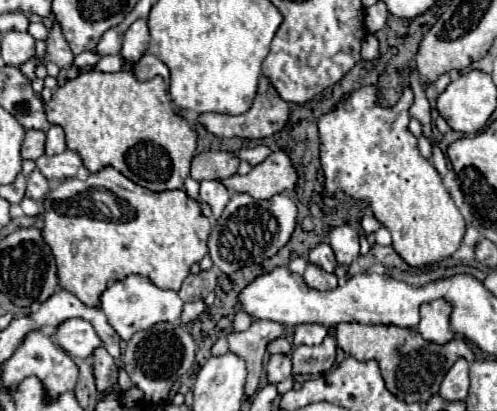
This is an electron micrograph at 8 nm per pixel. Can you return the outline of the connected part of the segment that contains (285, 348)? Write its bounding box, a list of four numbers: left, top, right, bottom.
[267,338,293,354]

